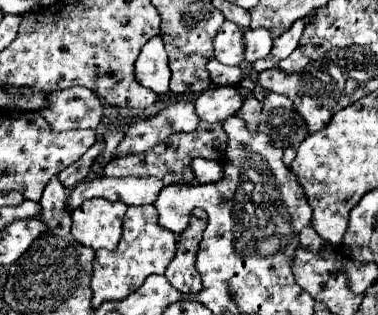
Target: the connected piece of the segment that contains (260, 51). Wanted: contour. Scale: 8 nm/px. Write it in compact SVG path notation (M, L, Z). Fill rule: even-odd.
M264 28L256 30L246 30L244 32L244 50L246 50L246 60L252 64L258 58L266 58L272 50L272 36Z

